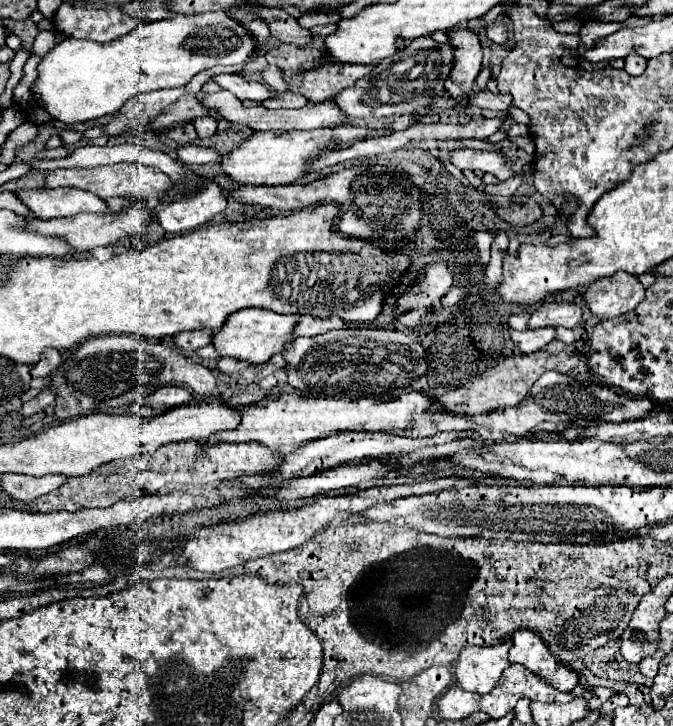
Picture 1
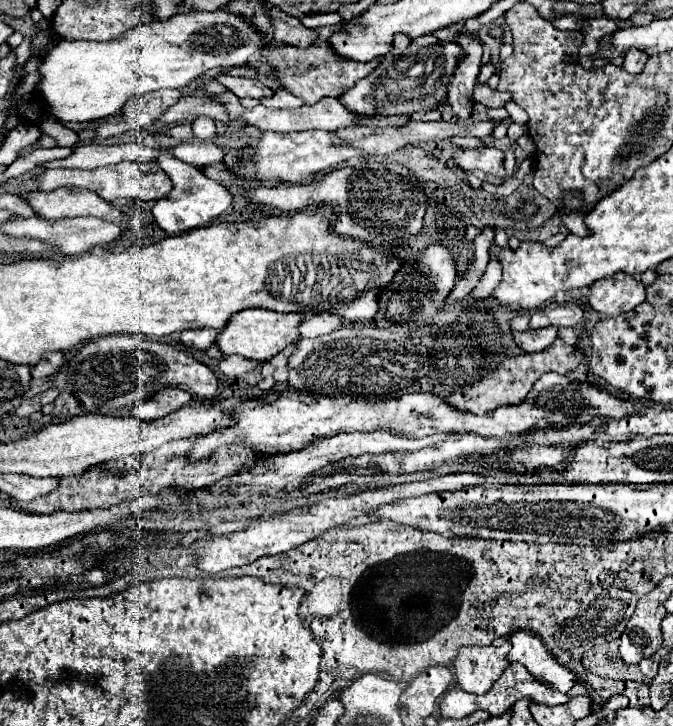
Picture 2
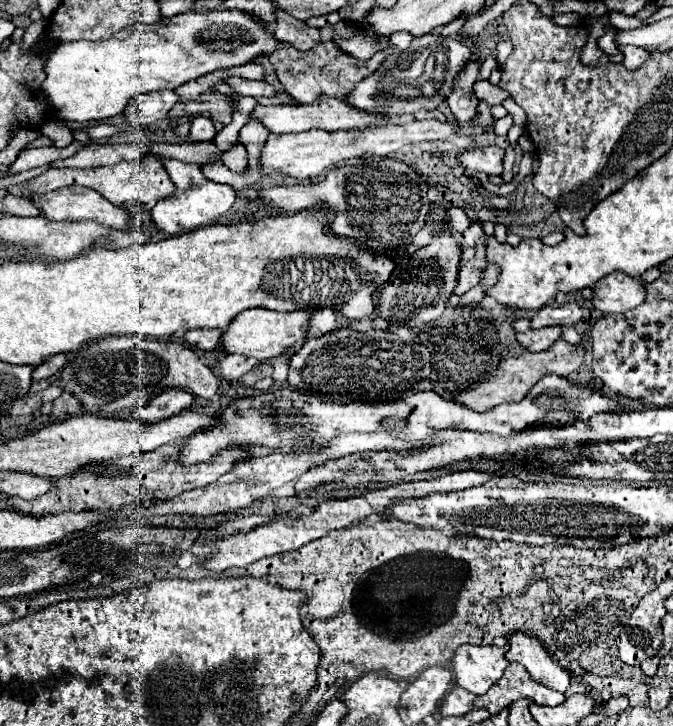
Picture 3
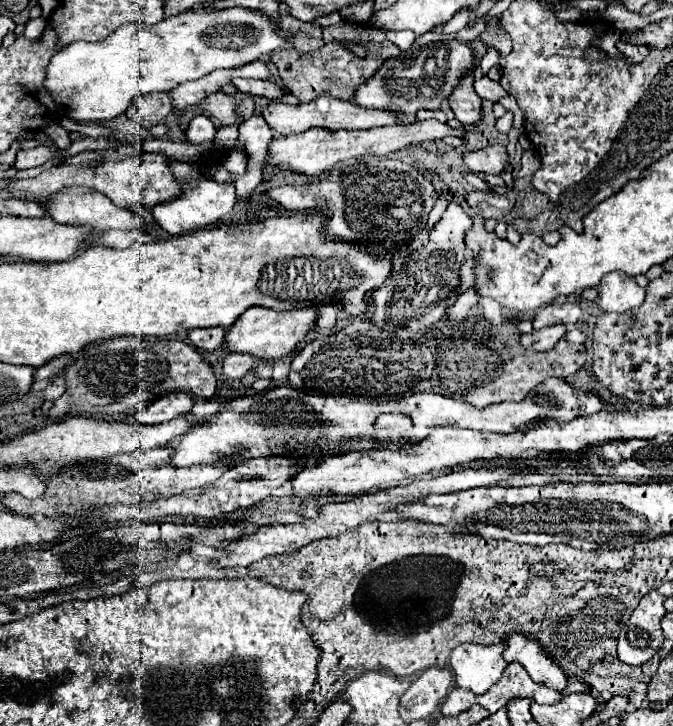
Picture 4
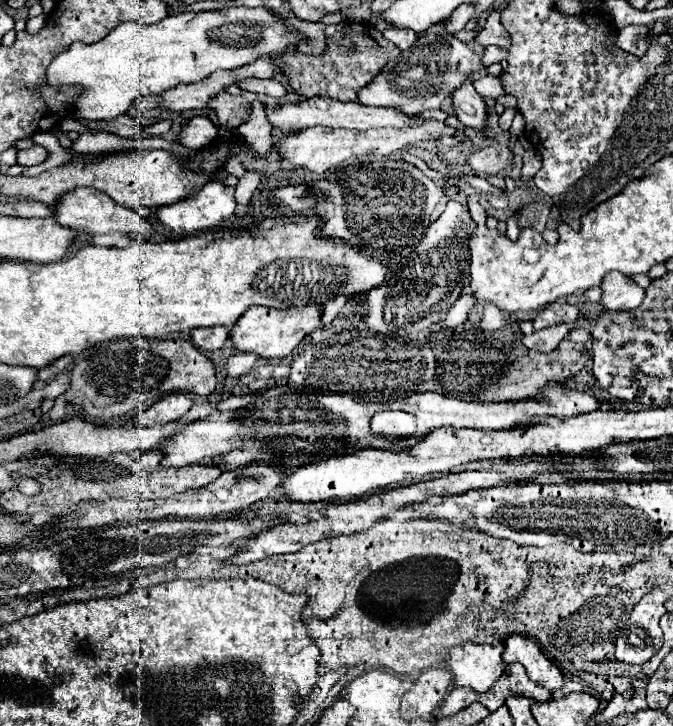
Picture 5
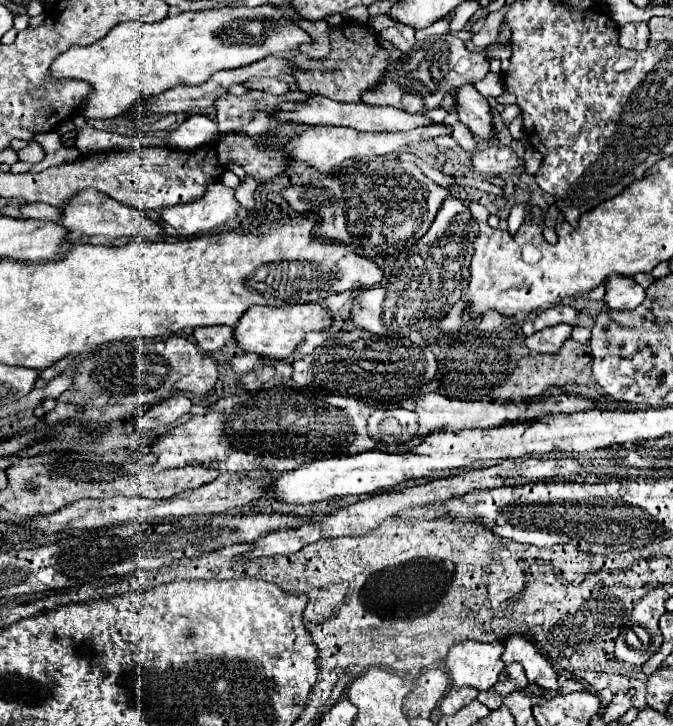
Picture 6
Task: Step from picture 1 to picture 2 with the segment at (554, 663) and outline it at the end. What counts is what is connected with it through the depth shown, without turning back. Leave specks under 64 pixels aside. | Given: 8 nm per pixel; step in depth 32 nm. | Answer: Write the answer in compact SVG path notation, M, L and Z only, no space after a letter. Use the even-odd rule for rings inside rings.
M518 630L510 636L512 642L512 650L508 652L508 660L510 662L520 662L528 668L528 672L532 672L534 678L542 680L544 684L548 684L554 690L560 692L568 692L574 682L576 682L576 674L570 672L568 668L564 668L562 664L558 664L546 650L546 646L542 644L542 640L528 632L528 630Z

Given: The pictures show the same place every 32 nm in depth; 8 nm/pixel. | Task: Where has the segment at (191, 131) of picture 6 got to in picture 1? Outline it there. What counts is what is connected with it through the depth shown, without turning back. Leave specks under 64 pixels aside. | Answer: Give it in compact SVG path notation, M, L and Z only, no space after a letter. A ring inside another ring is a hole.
M202 116L196 120L196 132L198 132L198 138L210 138L216 134L216 120L212 116Z

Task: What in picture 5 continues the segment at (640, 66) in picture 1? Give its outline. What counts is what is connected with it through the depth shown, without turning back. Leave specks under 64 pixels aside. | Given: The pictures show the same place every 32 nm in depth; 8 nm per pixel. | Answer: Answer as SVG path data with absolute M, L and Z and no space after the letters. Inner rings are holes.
M626 26L618 32L616 46L632 56L642 56L644 50L648 50L648 40L646 40L646 26Z

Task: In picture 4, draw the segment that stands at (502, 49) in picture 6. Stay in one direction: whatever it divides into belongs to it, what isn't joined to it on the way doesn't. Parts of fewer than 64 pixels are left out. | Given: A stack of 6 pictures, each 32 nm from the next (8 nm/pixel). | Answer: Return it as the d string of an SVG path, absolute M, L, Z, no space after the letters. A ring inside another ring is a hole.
M490 47L487 53L483 56L483 58L480 61L480 68L482 75L487 76L489 70L492 67L499 65L500 59L501 55L498 52L498 50L494 47Z

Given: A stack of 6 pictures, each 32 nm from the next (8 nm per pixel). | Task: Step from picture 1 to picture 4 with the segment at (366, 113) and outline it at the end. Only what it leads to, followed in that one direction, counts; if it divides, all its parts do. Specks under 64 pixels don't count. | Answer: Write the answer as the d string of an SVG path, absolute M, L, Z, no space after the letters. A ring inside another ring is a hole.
M426 32L414 40L414 44L400 52L394 58L388 58L378 72L368 78L364 84L360 84L354 92L354 104L360 108L372 108L372 110L388 110L394 114L416 114L418 110L438 110L440 102L450 96L450 92L458 86L460 76L464 76L472 66L478 66L476 54L468 48L468 44L458 42L454 36L442 34L442 32Z

